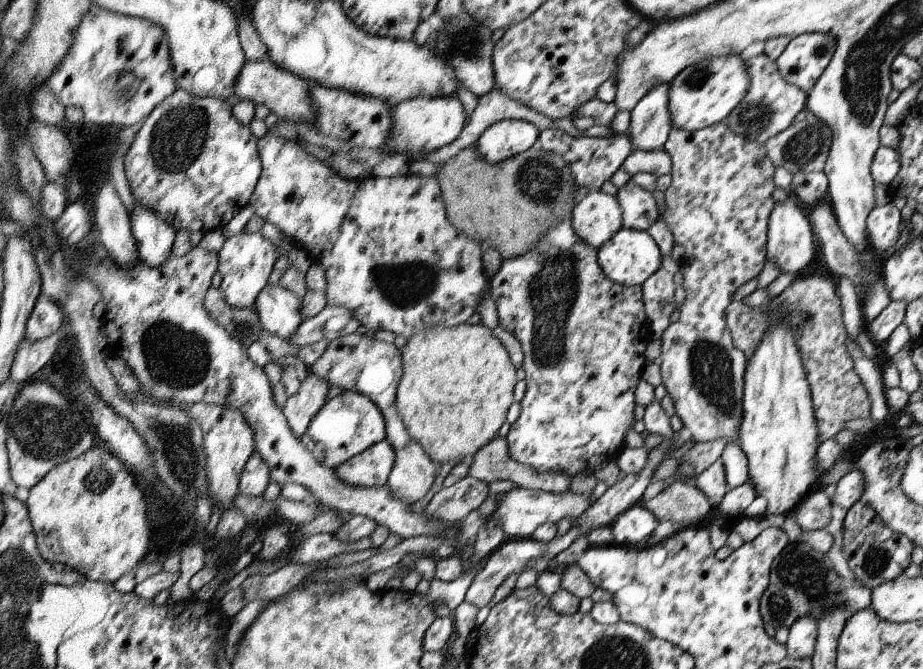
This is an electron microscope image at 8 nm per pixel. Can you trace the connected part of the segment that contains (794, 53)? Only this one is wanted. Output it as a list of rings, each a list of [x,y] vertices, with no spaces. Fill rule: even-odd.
[[[801,34],[793,37],[775,60],[776,66],[788,84],[796,85],[808,94],[832,60],[836,45],[829,34]]]

